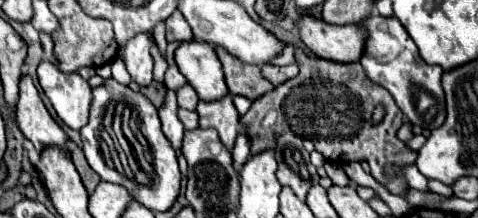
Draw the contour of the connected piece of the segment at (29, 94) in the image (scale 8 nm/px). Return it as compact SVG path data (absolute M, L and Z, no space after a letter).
M22 75L20 79L20 97L16 103L16 121L20 131L34 143L40 151L46 145L58 145L66 151L66 133L52 119L48 109L44 107L38 89L34 87L30 75Z

